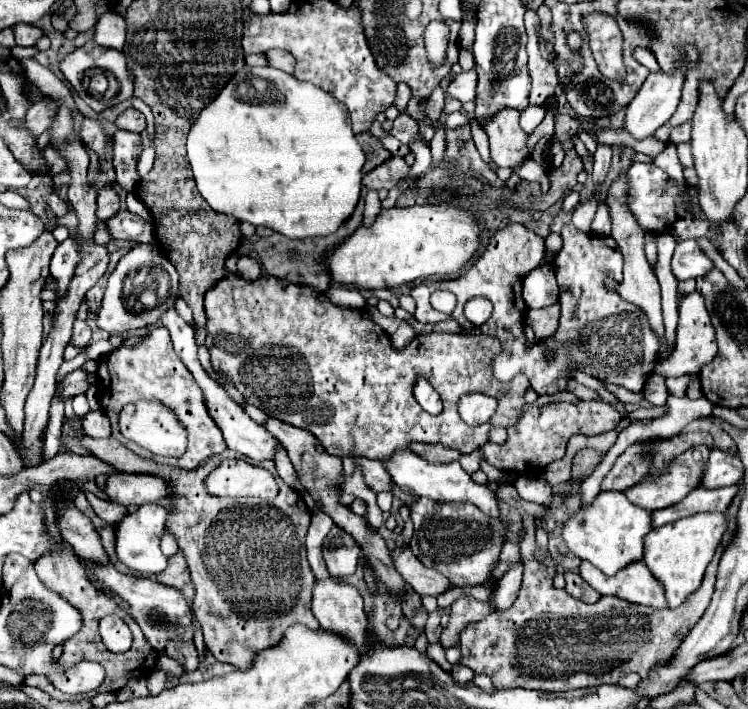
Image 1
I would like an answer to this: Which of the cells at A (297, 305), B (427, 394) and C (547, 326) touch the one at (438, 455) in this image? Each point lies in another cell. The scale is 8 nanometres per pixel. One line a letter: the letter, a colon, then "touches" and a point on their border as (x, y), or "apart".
A: touches (435, 444)
B: apart
C: apart

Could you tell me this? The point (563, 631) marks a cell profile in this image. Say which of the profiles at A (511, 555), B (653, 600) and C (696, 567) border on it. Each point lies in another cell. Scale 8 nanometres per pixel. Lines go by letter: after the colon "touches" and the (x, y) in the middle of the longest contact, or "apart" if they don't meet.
A: touches (519, 552)
B: touches (633, 602)
C: touches (699, 584)

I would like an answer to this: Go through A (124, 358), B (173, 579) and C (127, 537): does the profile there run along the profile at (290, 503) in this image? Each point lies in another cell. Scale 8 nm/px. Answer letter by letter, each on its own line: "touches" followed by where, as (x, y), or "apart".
A: touches (162, 463)
B: touches (189, 573)
C: touches (167, 519)

